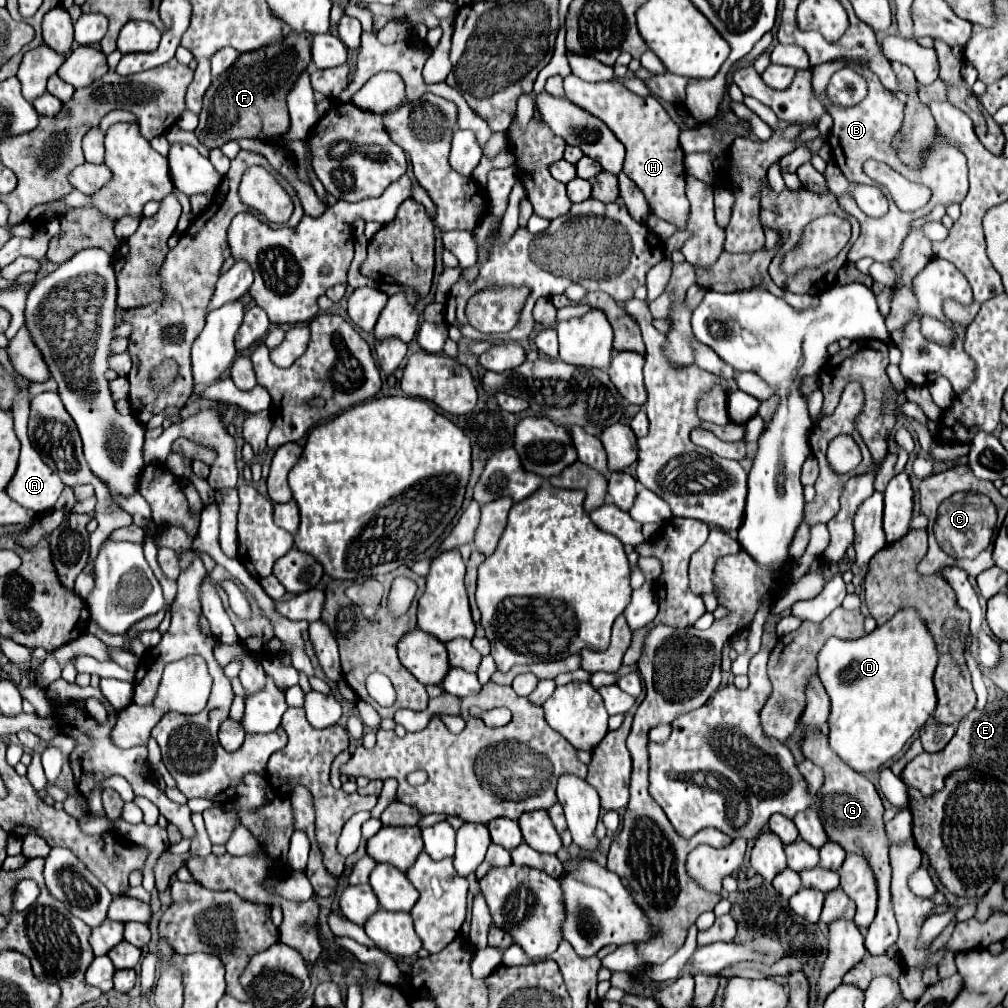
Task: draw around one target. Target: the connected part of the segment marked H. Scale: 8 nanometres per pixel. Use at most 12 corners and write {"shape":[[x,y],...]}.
{"shape":[[564,78],[572,104],[626,146],[624,174],[684,230],[680,128],[620,80]]}

